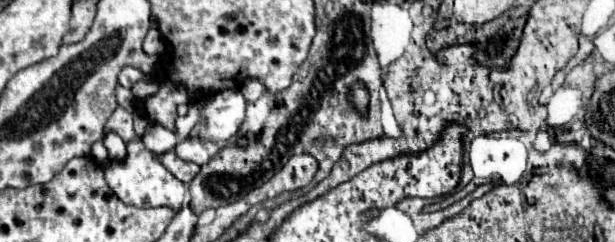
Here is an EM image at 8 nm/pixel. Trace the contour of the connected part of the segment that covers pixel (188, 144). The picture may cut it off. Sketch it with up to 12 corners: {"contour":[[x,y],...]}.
{"contour":[[186,139],[175,152],[198,165],[208,163],[222,149],[220,143]]}

